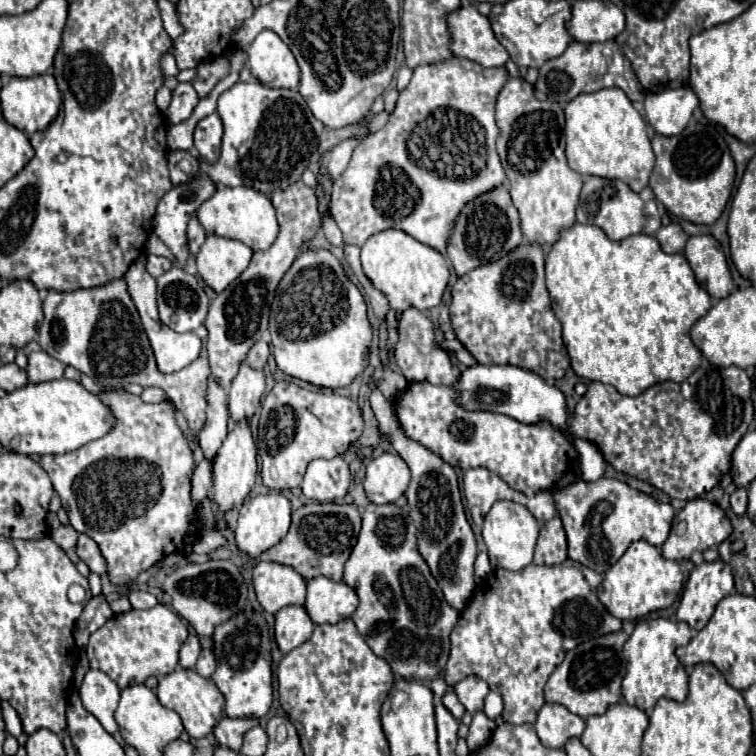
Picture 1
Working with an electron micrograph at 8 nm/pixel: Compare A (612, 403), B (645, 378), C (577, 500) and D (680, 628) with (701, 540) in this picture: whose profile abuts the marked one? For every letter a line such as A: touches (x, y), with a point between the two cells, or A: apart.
A: touches (695, 498)
B: apart
C: touches (669, 531)
D: apart

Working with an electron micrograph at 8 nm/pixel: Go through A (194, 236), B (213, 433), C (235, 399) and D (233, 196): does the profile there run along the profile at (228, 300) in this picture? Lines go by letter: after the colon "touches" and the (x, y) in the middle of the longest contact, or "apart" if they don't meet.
A: apart
B: touches (218, 381)
C: touches (236, 373)
D: touches (278, 226)

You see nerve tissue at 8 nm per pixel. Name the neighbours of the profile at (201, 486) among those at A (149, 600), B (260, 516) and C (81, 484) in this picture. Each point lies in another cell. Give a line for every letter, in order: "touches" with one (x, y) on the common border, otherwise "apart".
A: apart
B: apart
C: touches (191, 487)

